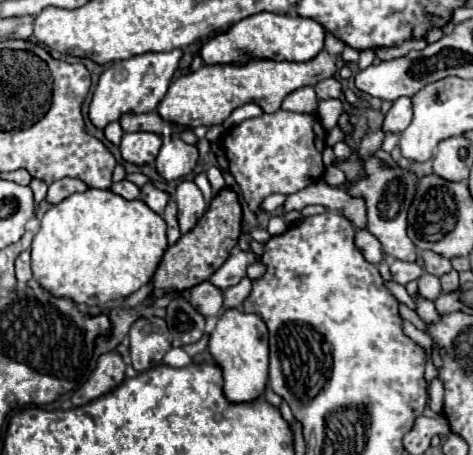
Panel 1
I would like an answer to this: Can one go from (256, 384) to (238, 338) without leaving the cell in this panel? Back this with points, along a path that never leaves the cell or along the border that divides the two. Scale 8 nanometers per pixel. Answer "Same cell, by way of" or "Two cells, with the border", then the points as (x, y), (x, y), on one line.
Same cell, by way of (250, 350)

